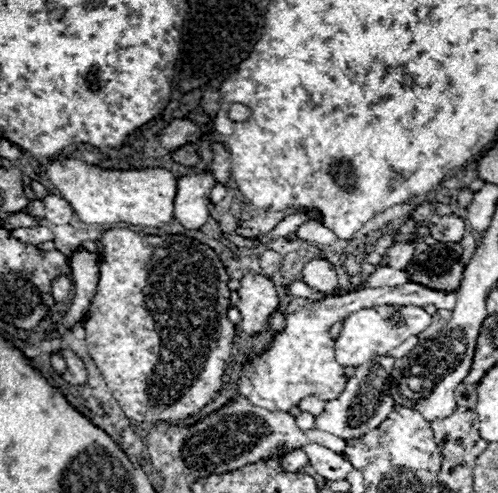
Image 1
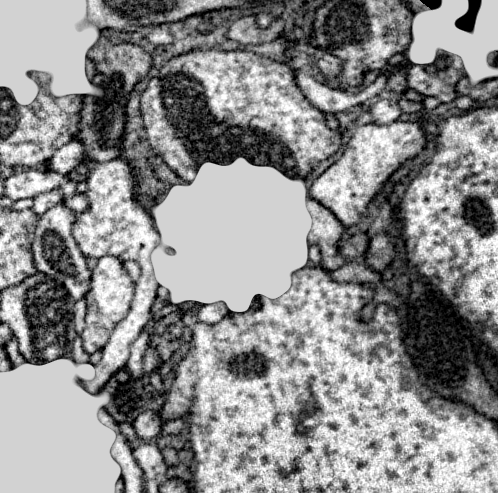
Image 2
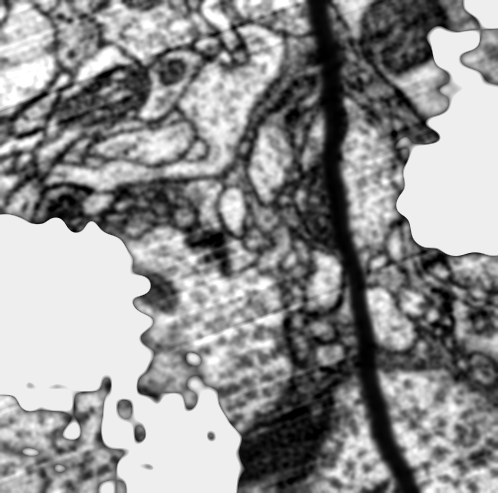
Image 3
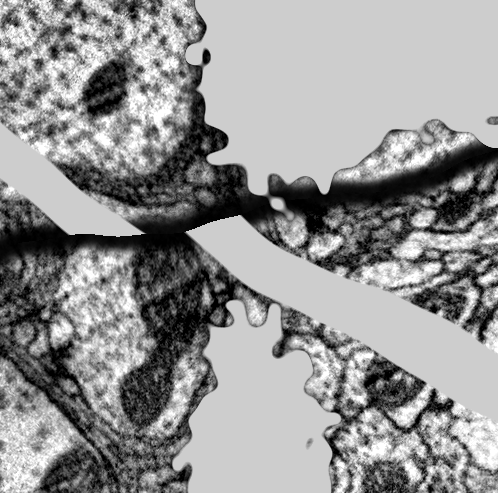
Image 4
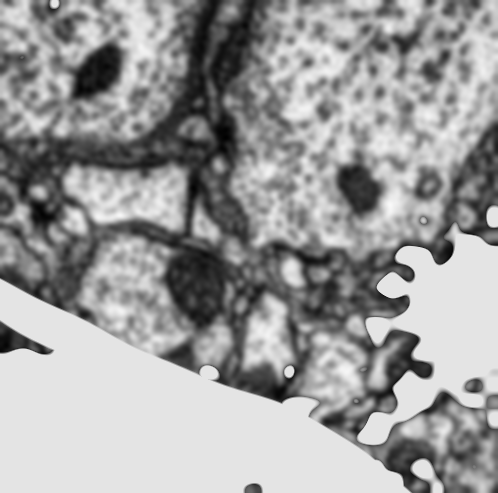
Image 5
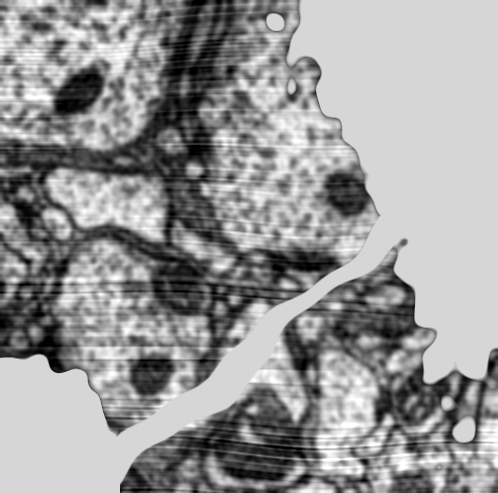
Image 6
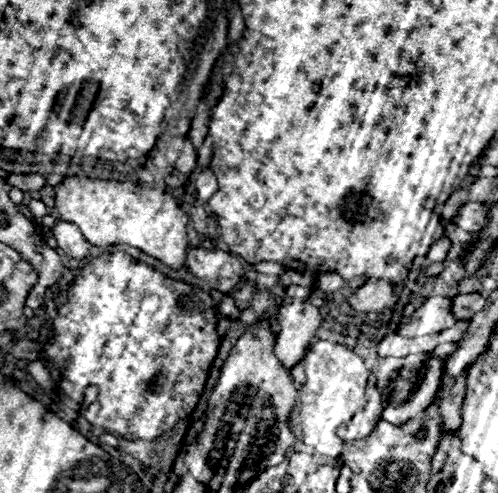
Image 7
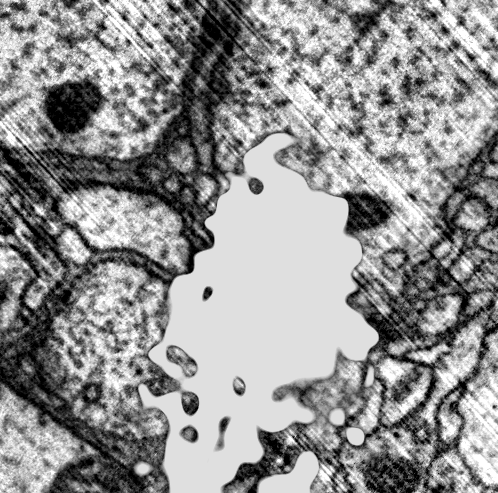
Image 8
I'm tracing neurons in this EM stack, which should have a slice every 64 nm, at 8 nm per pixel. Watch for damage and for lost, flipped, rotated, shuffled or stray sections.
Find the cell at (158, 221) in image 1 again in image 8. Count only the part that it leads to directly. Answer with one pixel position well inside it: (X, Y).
(110, 218)

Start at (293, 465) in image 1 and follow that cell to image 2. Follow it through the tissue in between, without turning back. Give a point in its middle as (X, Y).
(62, 160)

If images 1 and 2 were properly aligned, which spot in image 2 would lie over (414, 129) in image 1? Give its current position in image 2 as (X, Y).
(250, 449)

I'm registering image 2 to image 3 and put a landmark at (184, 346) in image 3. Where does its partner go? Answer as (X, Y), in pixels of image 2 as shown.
(303, 364)

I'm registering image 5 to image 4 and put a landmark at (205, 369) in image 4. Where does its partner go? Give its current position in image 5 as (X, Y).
(231, 349)

